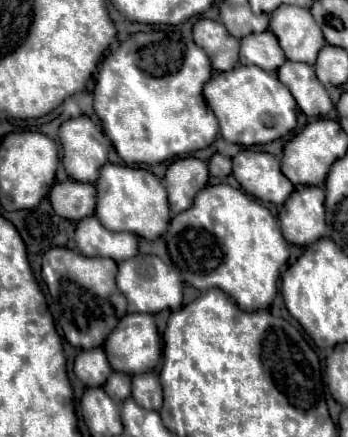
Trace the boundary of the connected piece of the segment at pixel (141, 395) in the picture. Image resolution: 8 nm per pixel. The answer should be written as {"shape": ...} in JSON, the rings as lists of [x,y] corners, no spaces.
{"shape":[[[155,373],[133,375],[131,397],[133,397],[133,401],[139,403],[143,409],[151,409],[151,411],[161,409],[163,395],[161,395],[161,387],[159,387],[157,375],[155,375]]]}

